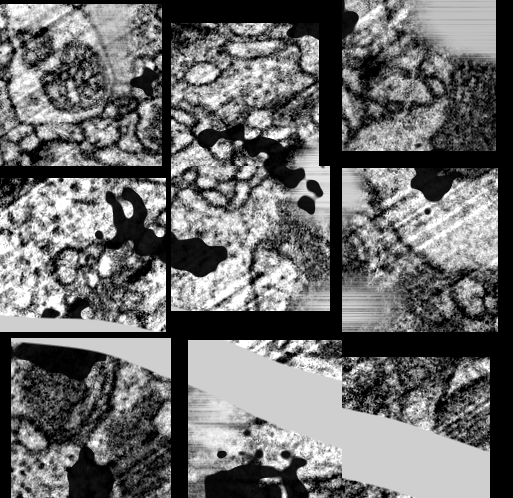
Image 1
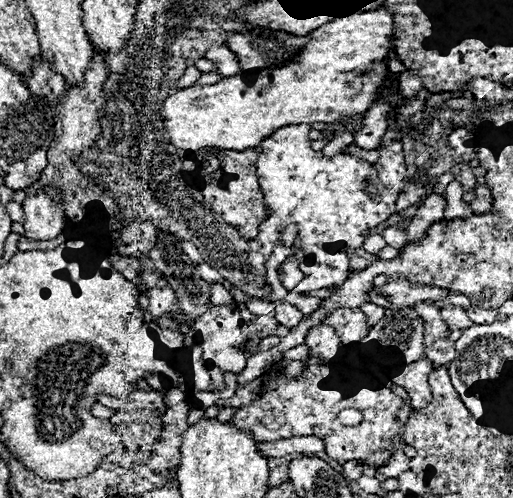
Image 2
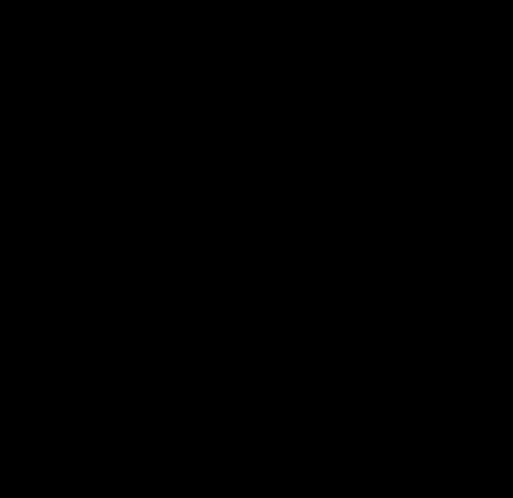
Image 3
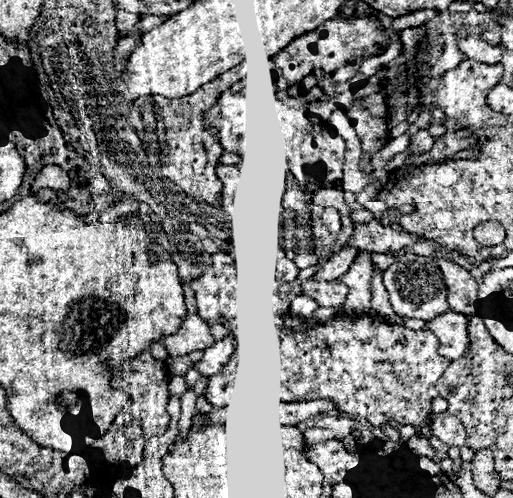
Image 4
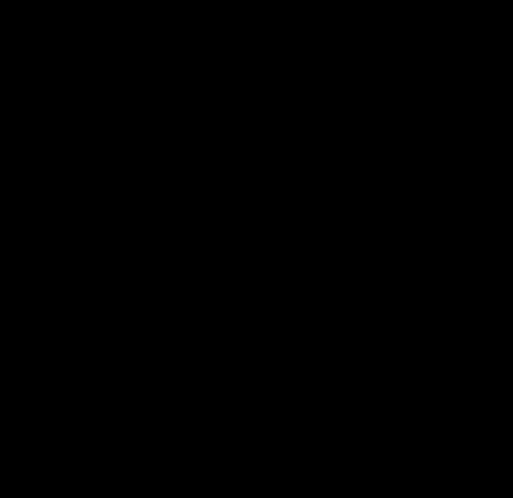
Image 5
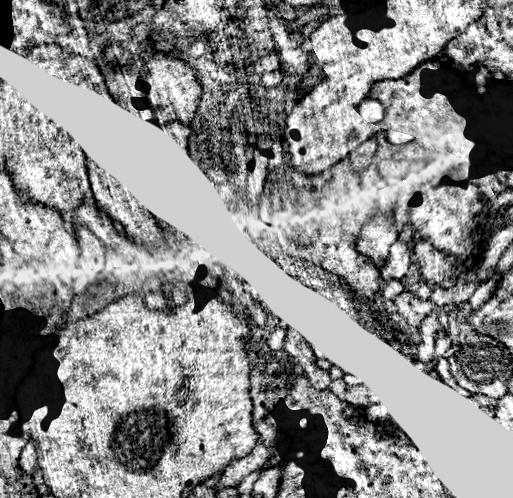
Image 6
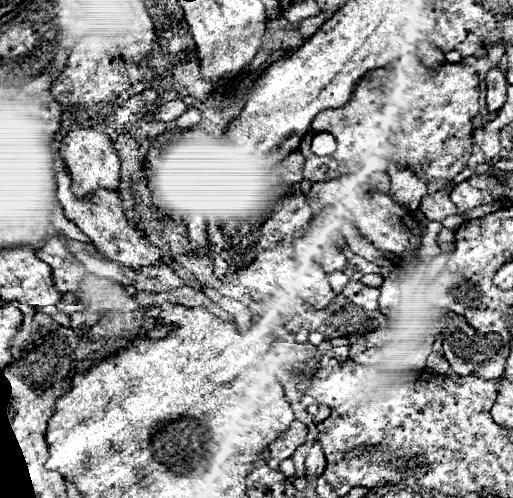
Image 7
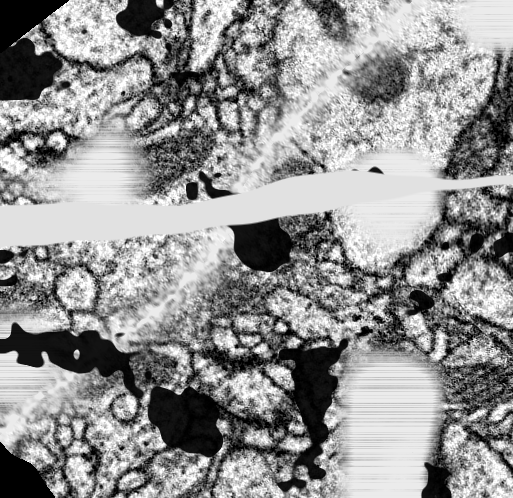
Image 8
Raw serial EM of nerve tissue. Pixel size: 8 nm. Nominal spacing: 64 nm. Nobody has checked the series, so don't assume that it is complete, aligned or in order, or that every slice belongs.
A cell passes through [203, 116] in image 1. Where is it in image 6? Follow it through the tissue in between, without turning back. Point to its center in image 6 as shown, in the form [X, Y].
[359, 396]

